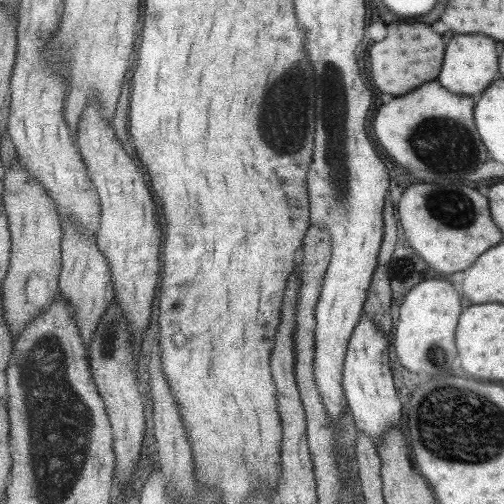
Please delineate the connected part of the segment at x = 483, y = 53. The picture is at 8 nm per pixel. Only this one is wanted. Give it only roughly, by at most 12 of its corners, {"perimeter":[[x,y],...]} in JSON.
{"perimeter":[[453,36],[439,84],[476,98],[500,74],[487,36]]}

